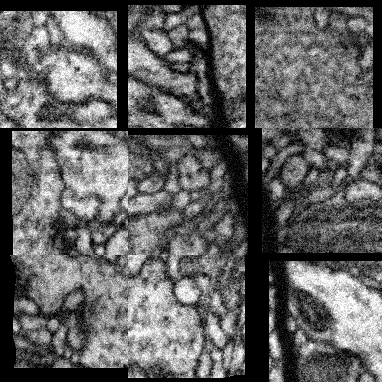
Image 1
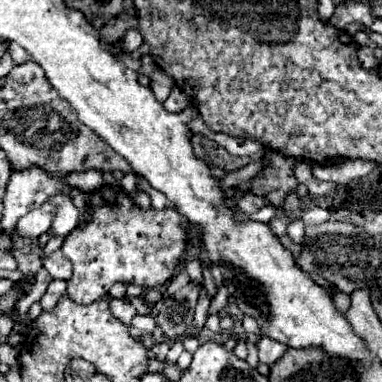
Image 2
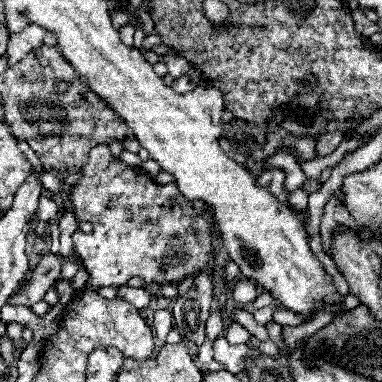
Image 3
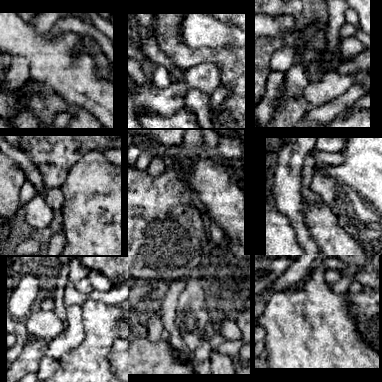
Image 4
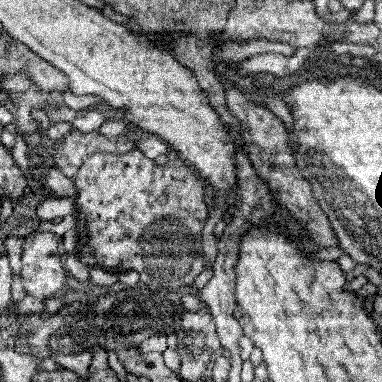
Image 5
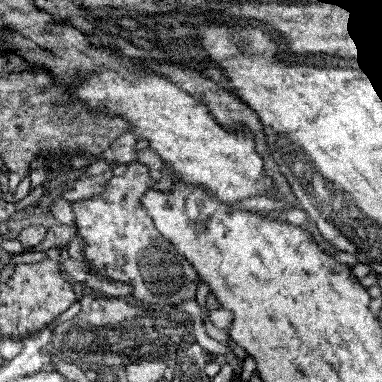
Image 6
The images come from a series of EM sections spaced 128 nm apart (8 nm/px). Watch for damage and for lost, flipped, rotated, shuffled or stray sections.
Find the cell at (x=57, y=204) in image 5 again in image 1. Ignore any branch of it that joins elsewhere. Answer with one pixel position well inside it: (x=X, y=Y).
(x=88, y=209)

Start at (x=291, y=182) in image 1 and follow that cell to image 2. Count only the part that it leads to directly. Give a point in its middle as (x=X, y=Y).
(x=277, y=180)

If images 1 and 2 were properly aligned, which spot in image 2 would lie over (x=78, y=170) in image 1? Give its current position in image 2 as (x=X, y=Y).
(x=22, y=184)

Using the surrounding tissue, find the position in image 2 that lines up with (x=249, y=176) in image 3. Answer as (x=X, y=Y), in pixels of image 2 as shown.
(x=234, y=191)

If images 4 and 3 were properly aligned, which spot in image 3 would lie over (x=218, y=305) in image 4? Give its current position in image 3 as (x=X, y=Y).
(x=223, y=313)

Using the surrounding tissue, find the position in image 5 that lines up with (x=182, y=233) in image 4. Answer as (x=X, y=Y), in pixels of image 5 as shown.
(x=193, y=231)

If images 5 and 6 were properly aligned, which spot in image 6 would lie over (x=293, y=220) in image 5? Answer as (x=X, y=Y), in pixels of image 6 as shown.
(x=284, y=229)

